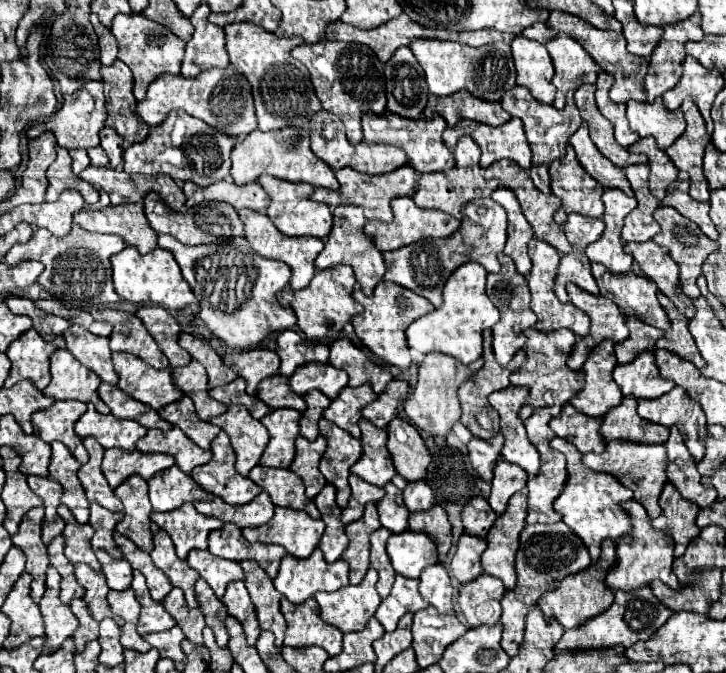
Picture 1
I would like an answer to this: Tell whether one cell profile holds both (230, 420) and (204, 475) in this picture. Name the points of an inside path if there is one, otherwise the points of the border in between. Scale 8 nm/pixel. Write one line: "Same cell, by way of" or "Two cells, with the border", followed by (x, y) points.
Two cells, with the border (221, 431), (224, 431), (226, 432), (226, 434), (228, 434), (230, 444), (232, 445), (234, 452), (236, 453), (236, 470), (242, 476), (249, 477)

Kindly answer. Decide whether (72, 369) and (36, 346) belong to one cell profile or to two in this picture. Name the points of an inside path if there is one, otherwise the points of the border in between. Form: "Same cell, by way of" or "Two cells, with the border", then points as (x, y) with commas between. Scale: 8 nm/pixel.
Two cells, with the border (43, 391), (46, 389), (46, 386), (48, 386), (51, 380), (50, 356), (57, 349)

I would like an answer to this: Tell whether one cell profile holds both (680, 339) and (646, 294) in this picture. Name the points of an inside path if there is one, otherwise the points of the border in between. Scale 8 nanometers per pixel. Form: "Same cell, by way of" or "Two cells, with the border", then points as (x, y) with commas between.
Two cells, with the border (659, 291), (657, 295), (658, 300), (660, 301), (662, 308), (666, 311), (667, 317), (670, 319), (671, 322), (671, 330), (665, 333)

